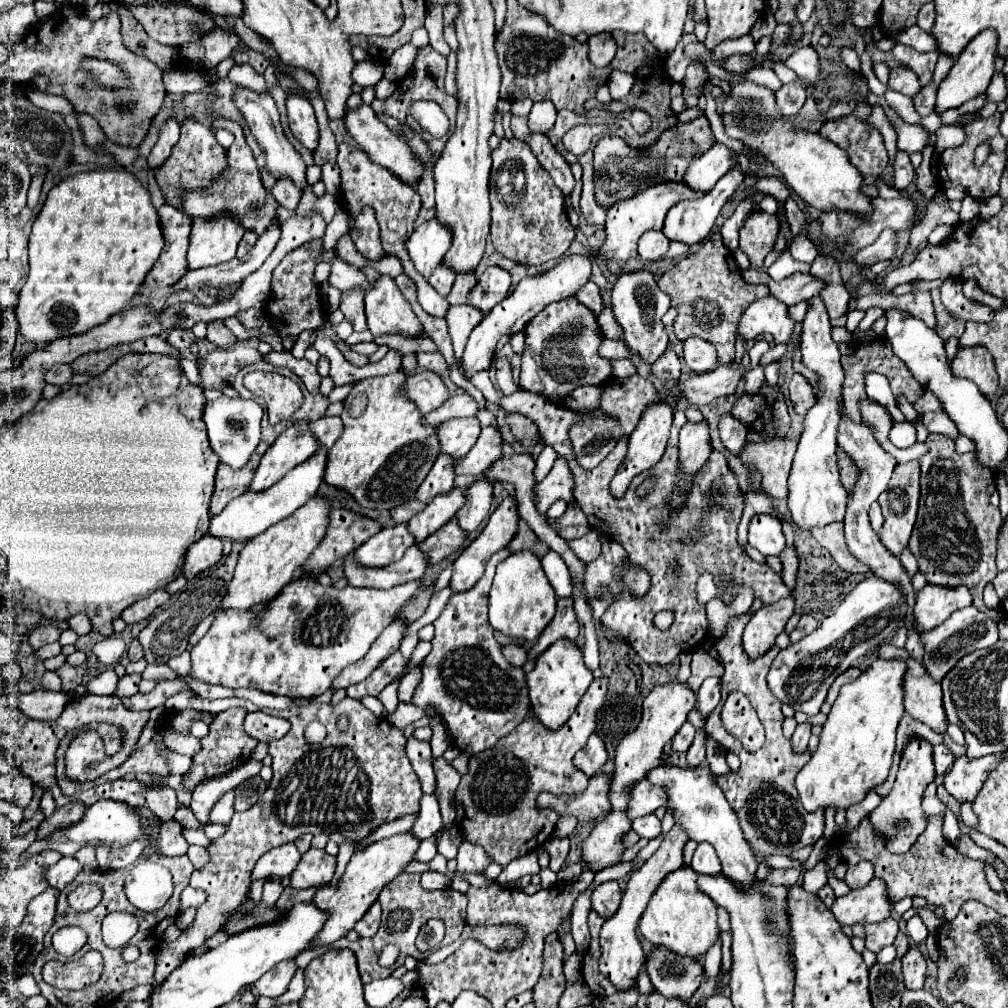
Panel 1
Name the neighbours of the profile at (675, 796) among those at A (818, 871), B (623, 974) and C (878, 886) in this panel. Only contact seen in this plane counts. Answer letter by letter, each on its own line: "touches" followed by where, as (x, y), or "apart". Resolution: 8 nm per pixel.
A: apart
B: touches (682, 831)
C: apart

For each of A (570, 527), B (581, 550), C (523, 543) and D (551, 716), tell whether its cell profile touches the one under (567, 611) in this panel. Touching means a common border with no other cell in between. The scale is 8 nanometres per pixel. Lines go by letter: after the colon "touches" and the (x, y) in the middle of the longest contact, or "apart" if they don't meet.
A: apart
B: apart
C: apart
D: touches (553, 643)

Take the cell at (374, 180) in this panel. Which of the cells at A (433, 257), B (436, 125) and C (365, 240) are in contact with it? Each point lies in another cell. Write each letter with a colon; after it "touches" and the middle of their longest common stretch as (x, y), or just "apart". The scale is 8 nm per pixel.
A: touches (409, 254)
B: apart
C: touches (377, 223)

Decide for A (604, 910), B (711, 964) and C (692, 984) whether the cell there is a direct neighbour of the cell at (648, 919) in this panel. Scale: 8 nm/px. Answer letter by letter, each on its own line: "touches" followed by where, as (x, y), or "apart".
A: apart
B: touches (709, 950)
C: touches (678, 954)

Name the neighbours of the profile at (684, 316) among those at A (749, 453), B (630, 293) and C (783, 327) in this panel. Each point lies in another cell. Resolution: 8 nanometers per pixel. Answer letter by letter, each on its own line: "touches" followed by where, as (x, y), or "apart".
A: apart
B: touches (663, 291)
C: touches (746, 309)

